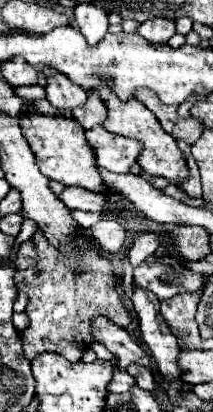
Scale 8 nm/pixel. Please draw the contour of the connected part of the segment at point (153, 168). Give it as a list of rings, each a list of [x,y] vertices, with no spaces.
[[[102,83],[102,87],[94,87],[90,89],[92,93],[96,93],[102,101],[106,101],[106,121],[102,123],[102,127],[110,133],[116,135],[124,135],[124,137],[132,137],[142,141],[142,153],[138,155],[138,165],[150,173],[150,175],[162,175],[166,177],[170,183],[184,183],[188,177],[188,167],[182,161],[182,151],[176,147],[176,141],[172,135],[168,135],[166,131],[162,131],[158,119],[154,115],[150,115],[150,111],[136,99],[118,99],[118,95],[114,95],[114,91],[110,91],[110,87],[106,87],[106,83]]]

